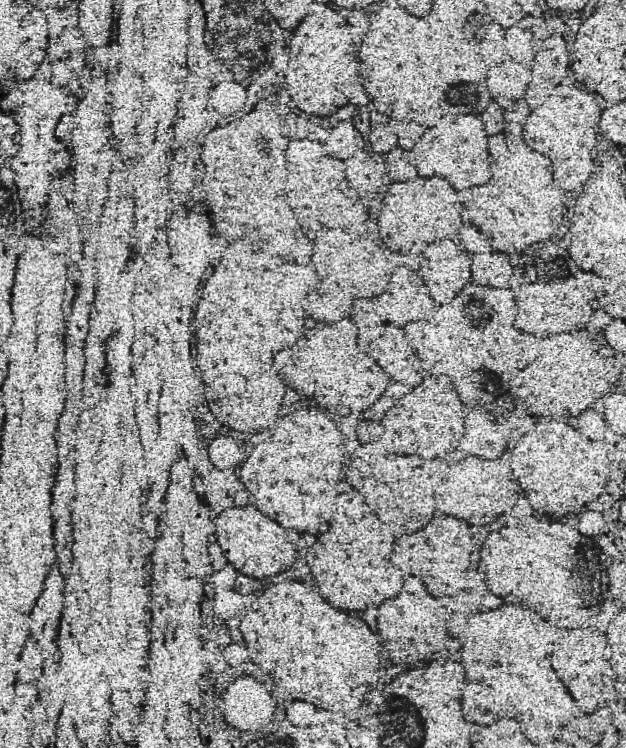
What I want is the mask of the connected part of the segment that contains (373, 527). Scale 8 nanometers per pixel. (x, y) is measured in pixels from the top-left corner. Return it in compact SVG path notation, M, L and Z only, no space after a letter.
M348 490L338 494L332 508L330 530L326 534L320 534L316 544L310 546L306 562L312 578L332 607L347 612L366 612L384 600L394 598L404 586L402 572L390 562L392 548L392 532L378 520L376 512L368 508L366 500L360 494Z

